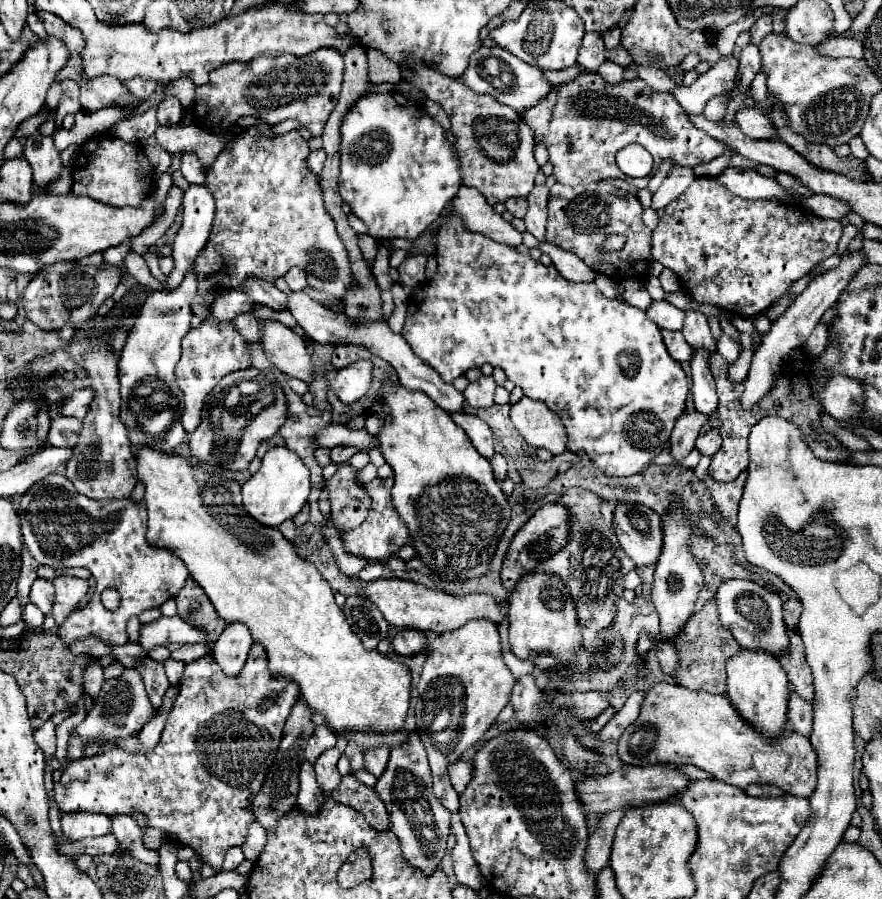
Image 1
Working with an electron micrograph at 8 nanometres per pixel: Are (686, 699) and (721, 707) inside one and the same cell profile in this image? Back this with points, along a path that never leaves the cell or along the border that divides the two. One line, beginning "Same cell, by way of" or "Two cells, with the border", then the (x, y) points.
Same cell, by way of (704, 712)

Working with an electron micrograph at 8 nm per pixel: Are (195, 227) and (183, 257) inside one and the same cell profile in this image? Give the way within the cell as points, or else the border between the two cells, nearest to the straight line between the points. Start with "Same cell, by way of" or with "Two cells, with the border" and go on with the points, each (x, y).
Same cell, by way of (187, 241)

